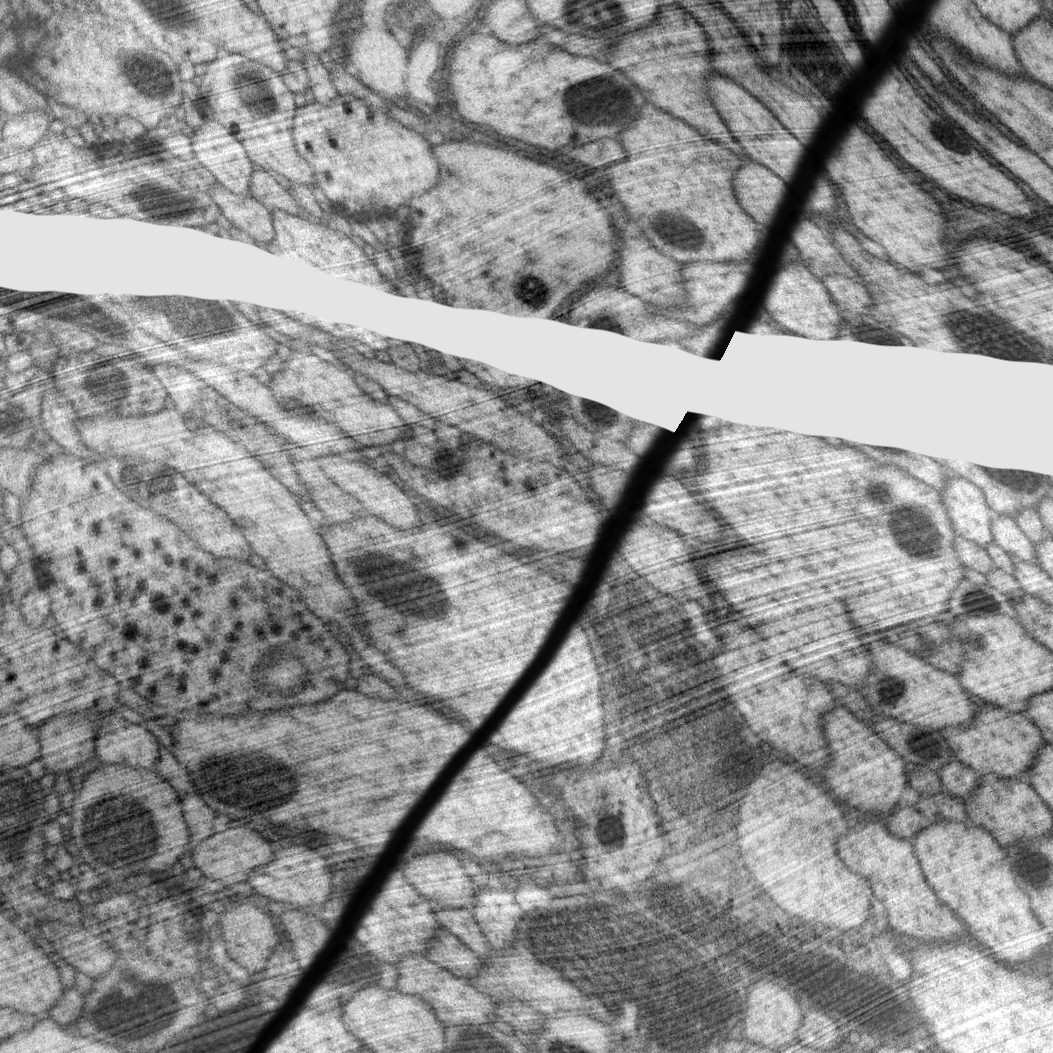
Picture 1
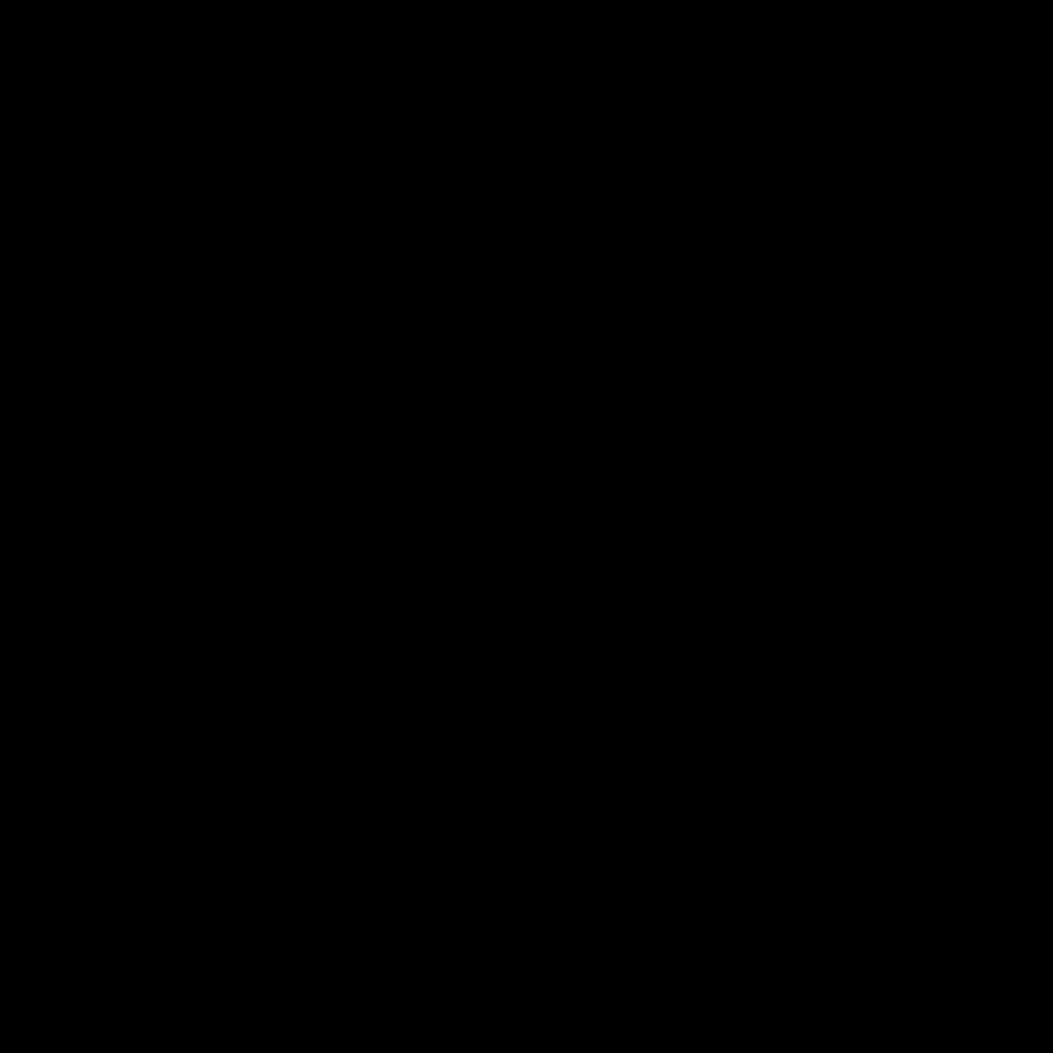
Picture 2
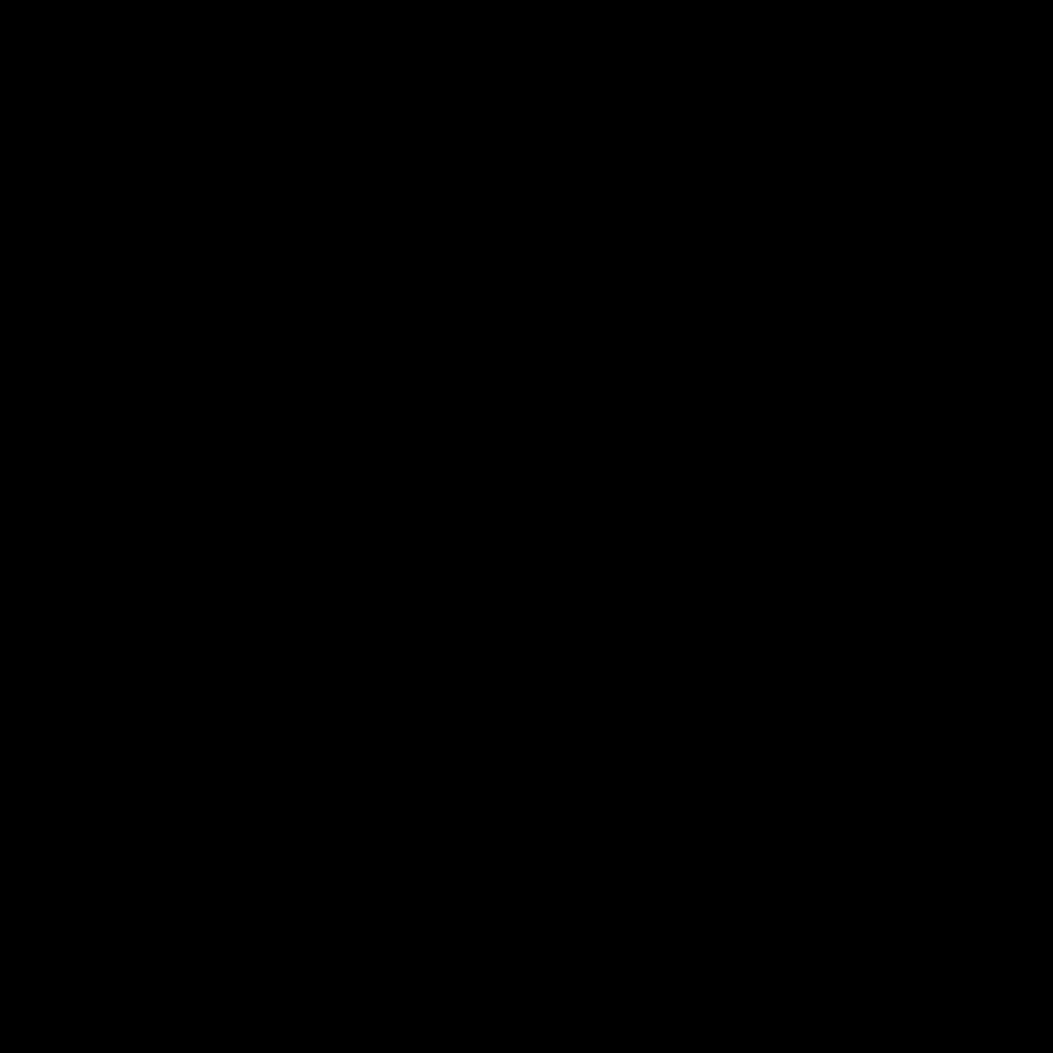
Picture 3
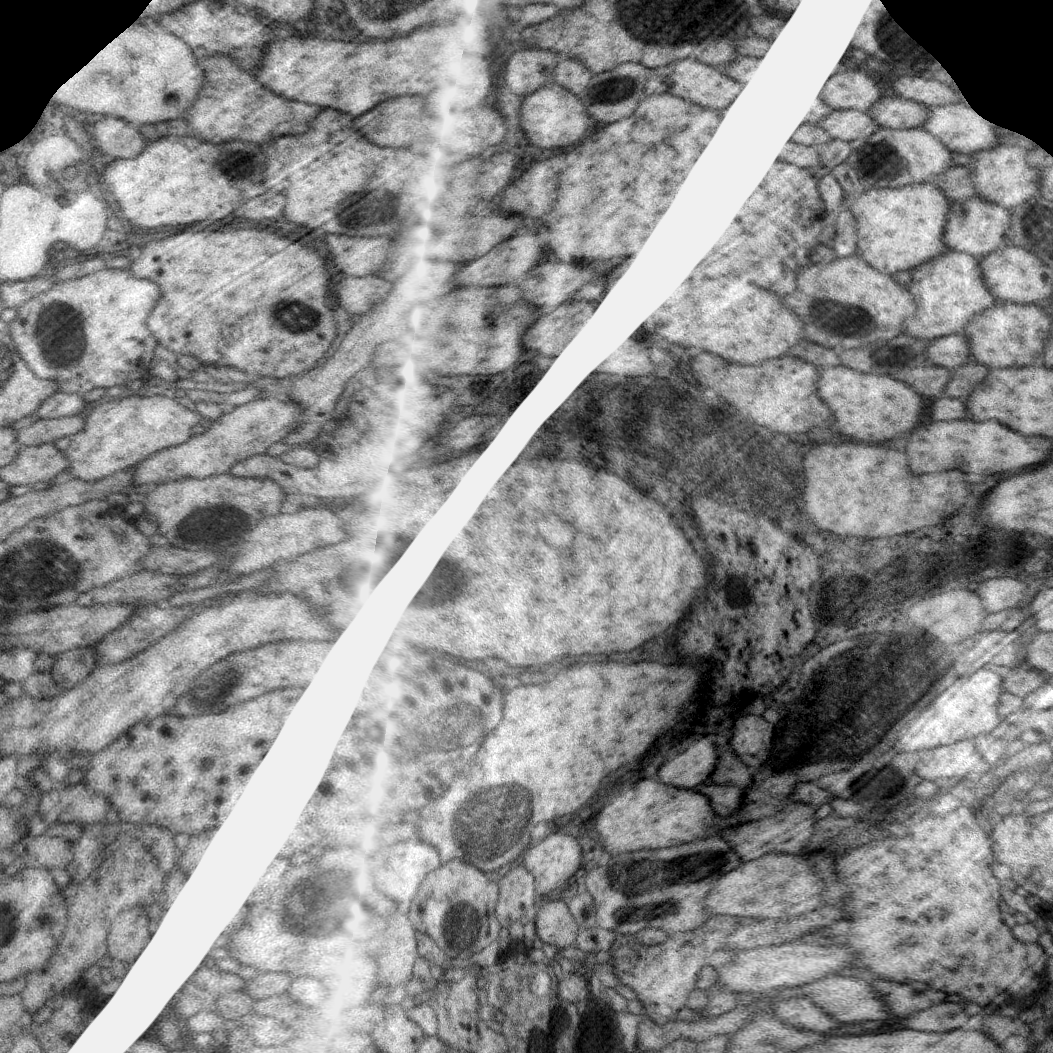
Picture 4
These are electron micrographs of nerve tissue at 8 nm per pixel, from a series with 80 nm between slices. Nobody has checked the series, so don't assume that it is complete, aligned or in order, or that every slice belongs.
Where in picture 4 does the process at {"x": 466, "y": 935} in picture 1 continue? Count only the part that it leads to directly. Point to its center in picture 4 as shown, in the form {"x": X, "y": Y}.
{"x": 730, "y": 770}

